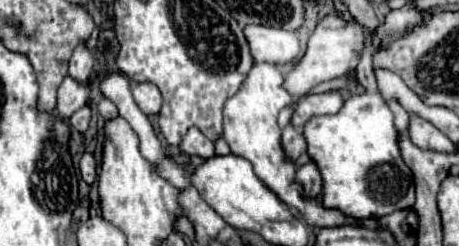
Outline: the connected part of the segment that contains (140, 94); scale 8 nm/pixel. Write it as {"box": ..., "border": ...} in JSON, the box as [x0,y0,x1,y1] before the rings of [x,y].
{"box":[132,82,162,116],"border":[[[150,82],[136,84],[132,88],[132,94],[134,94],[134,100],[136,100],[138,108],[146,116],[152,116],[152,114],[160,112],[160,108],[162,108],[162,94],[160,94],[160,90],[154,84],[150,84]]]}

